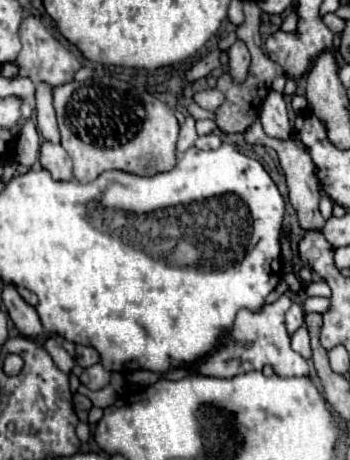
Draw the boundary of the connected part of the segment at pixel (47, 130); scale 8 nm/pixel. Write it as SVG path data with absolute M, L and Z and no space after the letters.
M38 84L36 88L36 112L38 112L38 132L46 142L60 144L60 132L54 116L54 106L52 106L52 86Z

